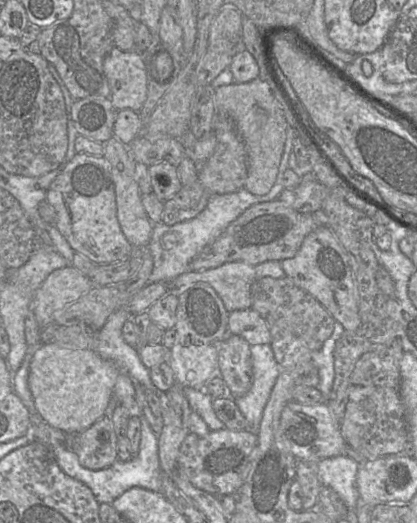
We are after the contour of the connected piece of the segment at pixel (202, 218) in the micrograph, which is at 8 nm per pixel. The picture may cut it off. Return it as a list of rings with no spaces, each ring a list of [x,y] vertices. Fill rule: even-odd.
[[[277,181],[265,195],[255,195],[244,188],[233,193],[213,195],[206,207],[190,220],[174,225],[154,224],[152,236],[147,245],[153,260],[153,269],[147,284],[153,282],[169,283],[177,276],[190,270],[191,261],[207,245],[216,240],[231,222],[252,205],[278,199],[284,188],[286,187]]]

